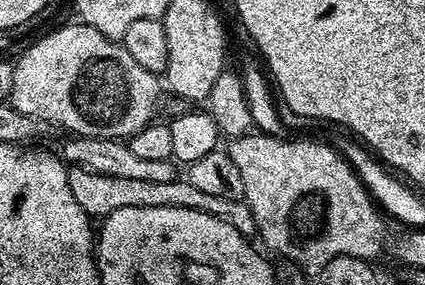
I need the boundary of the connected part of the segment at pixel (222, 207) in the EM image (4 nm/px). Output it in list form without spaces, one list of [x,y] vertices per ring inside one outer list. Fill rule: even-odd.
[[[72,167],[68,170],[68,182],[78,207],[82,207],[82,211],[86,211],[90,219],[103,219],[114,211],[122,211],[122,207],[166,207],[169,205],[170,207],[190,207],[194,211],[206,211],[230,223],[230,227],[234,227],[246,238],[251,238],[256,233],[254,215],[243,199],[235,201],[234,199],[218,199],[218,195],[206,195],[206,191],[198,191],[198,187],[194,187],[194,183],[186,179],[177,179],[170,183],[150,183],[146,179],[118,179],[89,169]]]

